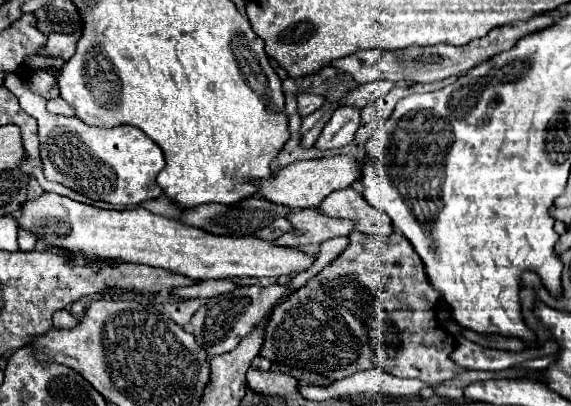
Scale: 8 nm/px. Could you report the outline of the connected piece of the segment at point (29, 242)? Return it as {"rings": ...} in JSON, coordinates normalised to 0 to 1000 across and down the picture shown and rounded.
{"rings":[[[35,557],[32,601],[35,601],[35,616],[60,616],[60,611],[63,611],[63,586],[56,581],[56,571],[49,571],[49,567],[42,567],[42,562]]]}

